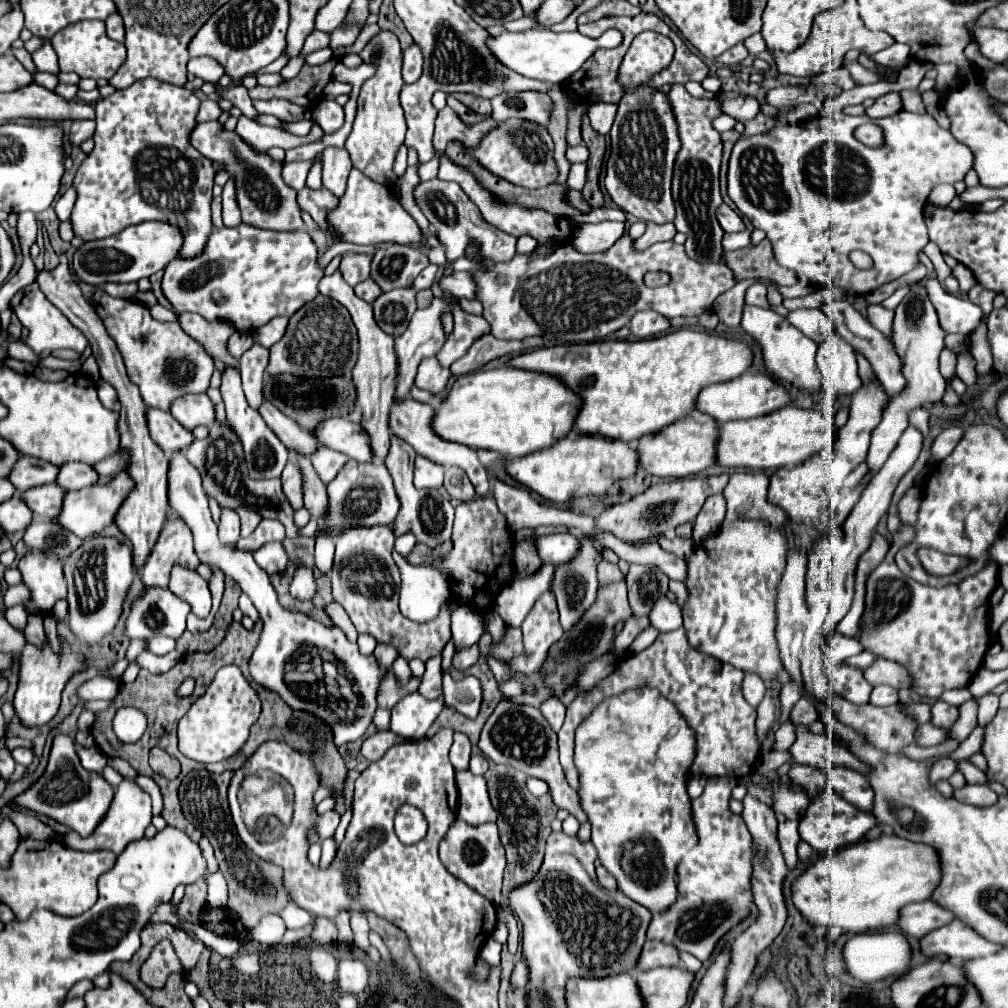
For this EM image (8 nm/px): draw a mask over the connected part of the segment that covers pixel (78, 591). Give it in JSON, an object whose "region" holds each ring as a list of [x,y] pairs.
{"region":[[[111,536],[87,538],[63,564],[63,574],[67,580],[67,602],[69,602],[69,626],[87,644],[101,640],[109,634],[119,618],[121,602],[133,580],[133,560],[131,548]]]}

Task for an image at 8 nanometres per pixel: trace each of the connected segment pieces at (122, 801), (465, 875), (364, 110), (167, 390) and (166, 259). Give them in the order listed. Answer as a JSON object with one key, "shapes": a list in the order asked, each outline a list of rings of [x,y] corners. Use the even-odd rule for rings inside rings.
{"shapes":[[[[123,780],[115,790],[115,796],[113,796],[111,808],[107,810],[107,816],[103,816],[103,820],[99,822],[95,832],[89,838],[81,838],[75,832],[69,832],[69,836],[65,836],[65,844],[73,850],[85,850],[85,852],[111,850],[111,852],[119,854],[131,840],[141,838],[149,824],[151,824],[151,798],[149,798],[149,794],[139,790],[131,780]]],[[[455,820],[439,844],[439,858],[453,876],[457,876],[459,880],[463,880],[471,888],[475,888],[479,894],[483,894],[495,906],[501,902],[501,880],[503,880],[503,870],[505,870],[505,850],[501,850],[497,826],[493,822],[469,826],[461,820]]],[[[381,30],[375,38],[369,40],[369,44],[359,54],[363,62],[375,64],[375,74],[363,82],[361,94],[357,100],[357,116],[353,122],[353,130],[345,142],[347,152],[351,154],[353,166],[361,170],[365,176],[387,184],[395,188],[397,176],[391,172],[391,164],[395,158],[397,148],[405,140],[405,116],[403,108],[399,104],[399,92],[403,88],[403,76],[401,76],[401,46],[399,38],[391,30]]],[[[97,288],[89,302],[101,316],[109,336],[115,340],[123,356],[127,376],[139,386],[141,398],[147,406],[167,412],[175,398],[191,392],[205,392],[209,388],[213,360],[197,340],[183,332],[177,322],[155,320],[145,304],[133,298],[113,298],[101,288]]],[[[141,222],[137,226],[125,228],[115,236],[85,242],[73,254],[73,270],[79,280],[91,286],[103,286],[107,282],[139,282],[141,278],[149,278],[151,274],[163,270],[165,264],[169,264],[177,256],[181,244],[183,238],[179,228],[165,222]]]]}

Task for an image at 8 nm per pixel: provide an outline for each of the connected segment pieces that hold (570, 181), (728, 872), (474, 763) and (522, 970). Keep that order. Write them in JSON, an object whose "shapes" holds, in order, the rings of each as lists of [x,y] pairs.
{"shapes":[[[[573,164],[567,178],[567,186],[573,190],[581,190],[585,184],[585,172],[587,172],[587,164]]],[[[709,778],[705,792],[693,800],[693,820],[699,834],[699,844],[687,852],[677,866],[679,896],[671,908],[653,914],[647,928],[647,940],[659,940],[675,946],[679,952],[689,952],[705,962],[717,940],[737,926],[747,914],[751,896],[751,834],[741,816],[729,810],[735,778]]],[[[477,754],[475,758],[471,758],[471,762],[469,762],[469,770],[471,770],[473,774],[485,774],[487,768],[489,768],[489,762],[487,762],[487,758],[483,758],[481,754]]],[[[521,956],[519,962],[515,964],[515,970],[513,970],[511,982],[515,982],[517,988],[525,988],[525,986],[529,984],[529,966],[527,966],[527,962],[525,962],[523,956]]]]}

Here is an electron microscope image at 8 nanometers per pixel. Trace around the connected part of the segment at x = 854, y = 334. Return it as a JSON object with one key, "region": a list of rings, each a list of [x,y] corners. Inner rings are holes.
{"region":[[[831,300],[823,306],[823,310],[827,312],[827,316],[831,318],[835,330],[857,350],[861,352],[869,362],[871,362],[871,368],[877,376],[877,380],[881,382],[883,390],[887,396],[897,396],[899,392],[903,392],[903,386],[907,386],[907,380],[903,378],[901,374],[901,362],[899,362],[899,356],[895,356],[895,348],[893,344],[877,330],[869,324],[867,318],[863,318],[849,300]]]}

